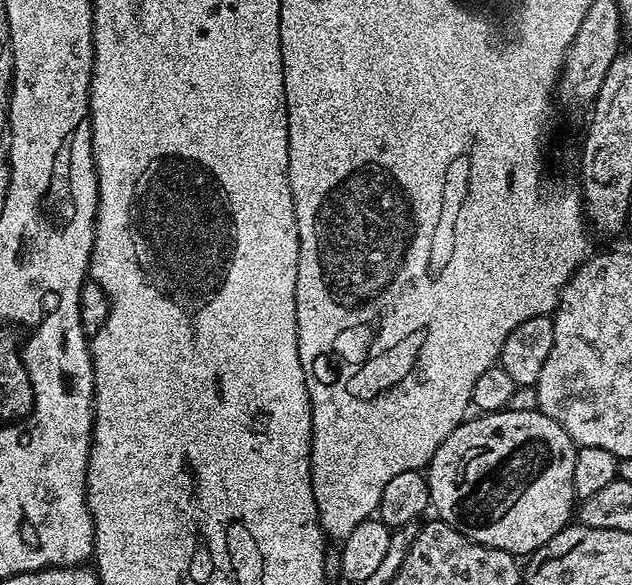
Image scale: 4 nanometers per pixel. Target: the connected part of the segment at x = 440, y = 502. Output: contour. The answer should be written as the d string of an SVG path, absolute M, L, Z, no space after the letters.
M540 409L493 410L480 413L475 417L479 418L471 416L460 422L459 427L441 444L441 448L437 448L437 452L431 457L430 466L426 467L425 477L427 487L431 493L431 506L433 510L439 513L436 514L438 521L448 522L457 532L465 535L469 541L489 548L504 550L516 556L530 556L534 550L541 548L549 540L553 540L553 536L557 536L557 532L564 530L572 521L573 511L577 506L575 489L573 488L573 464L575 463L576 444L569 436L569 432L565 432L565 428L561 428L561 424L557 424L557 420L545 416Z

